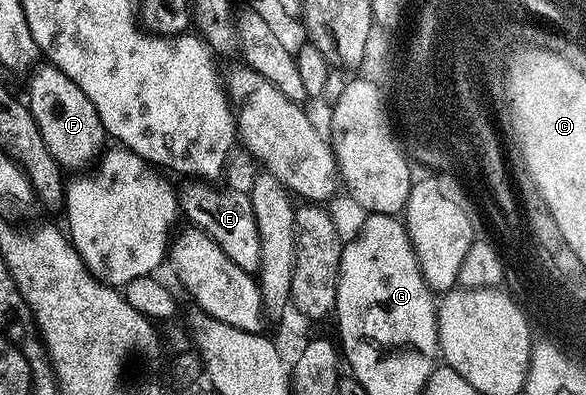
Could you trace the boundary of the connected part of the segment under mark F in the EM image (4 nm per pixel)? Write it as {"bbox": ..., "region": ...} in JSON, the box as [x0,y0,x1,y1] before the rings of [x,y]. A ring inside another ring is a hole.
{"bbox":[25,66,109,169],"region":[[[40,66],[31,77],[25,102],[37,121],[37,129],[41,129],[41,137],[49,153],[53,153],[64,169],[94,164],[104,154],[103,142],[108,142],[109,136],[101,125],[101,117],[97,117],[97,109],[93,109],[93,101],[89,101],[89,97],[85,97],[85,93],[81,93],[81,89],[77,89],[77,85],[73,85],[73,81],[69,81],[69,77],[56,67]]]}

